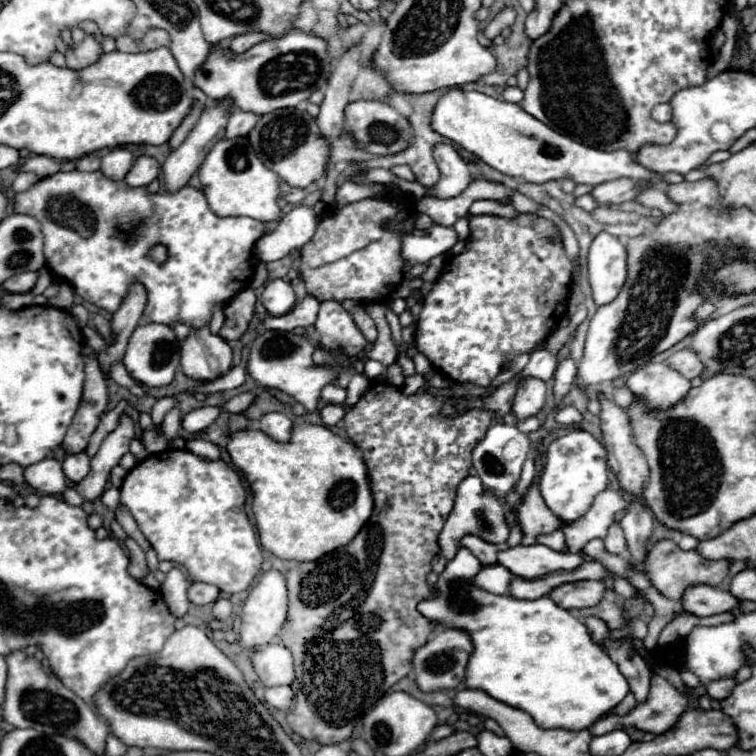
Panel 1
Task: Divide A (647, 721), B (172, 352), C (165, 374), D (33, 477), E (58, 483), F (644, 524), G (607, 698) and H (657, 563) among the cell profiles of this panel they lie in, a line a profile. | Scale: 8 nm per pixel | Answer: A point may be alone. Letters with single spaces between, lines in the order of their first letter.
A
B C
D E
F
G
H

